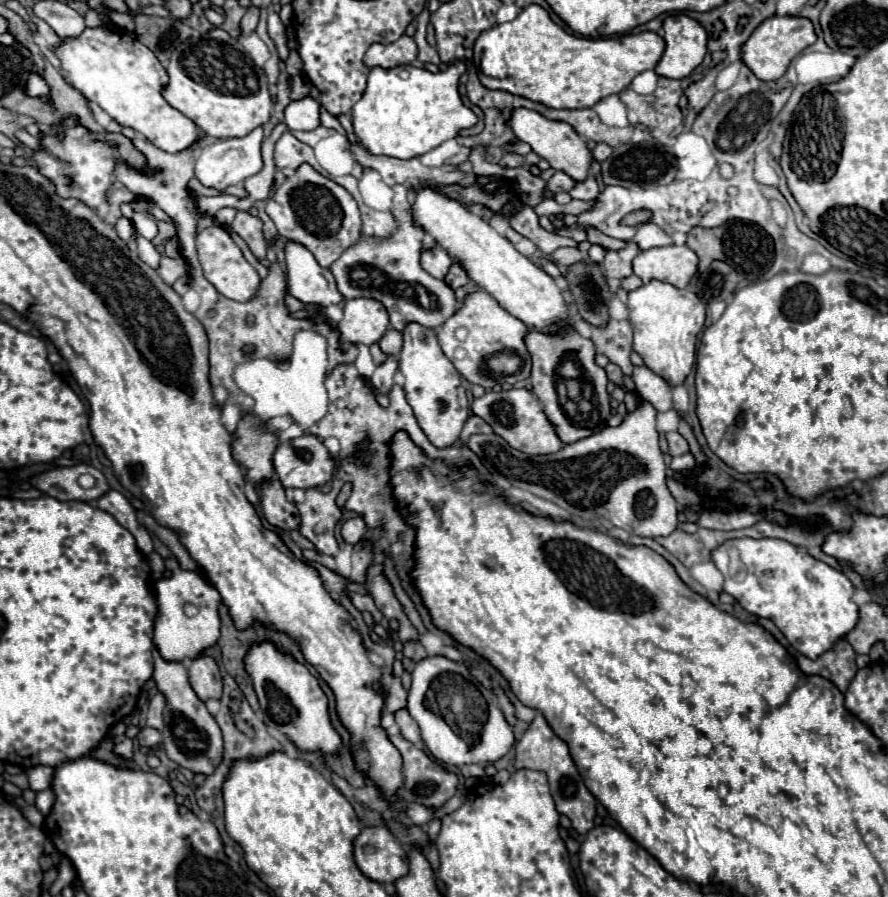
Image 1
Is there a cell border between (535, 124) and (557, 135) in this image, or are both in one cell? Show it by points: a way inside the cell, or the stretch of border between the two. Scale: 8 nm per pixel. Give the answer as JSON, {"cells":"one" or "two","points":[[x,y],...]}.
{"cells":"one","points":[[544,129]]}

